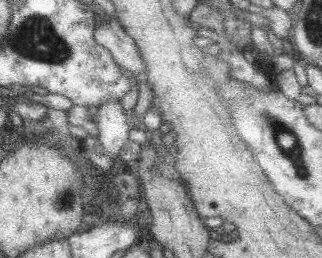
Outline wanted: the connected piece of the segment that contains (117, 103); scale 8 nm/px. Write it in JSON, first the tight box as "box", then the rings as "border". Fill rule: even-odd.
{"box":[98,100,131,158],"border":[[[109,100],[100,108],[98,123],[101,126],[99,139],[104,147],[104,152],[113,157],[121,158],[123,148],[127,146],[131,137],[131,118],[125,113],[125,107],[121,100]]]}

